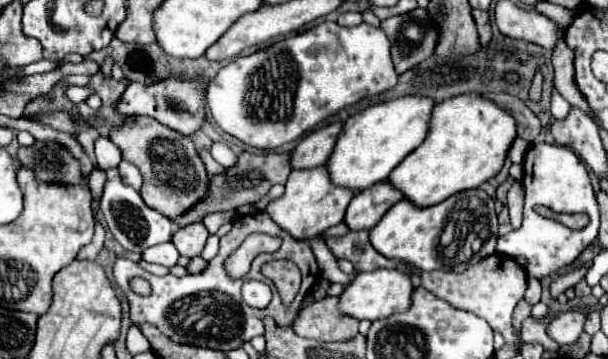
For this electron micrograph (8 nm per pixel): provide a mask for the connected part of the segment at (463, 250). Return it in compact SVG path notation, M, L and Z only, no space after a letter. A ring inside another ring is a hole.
M480 188L464 190L430 208L418 208L408 198L394 204L370 230L372 246L392 260L406 260L420 270L462 272L480 258L494 254L498 240L498 218L494 200Z

